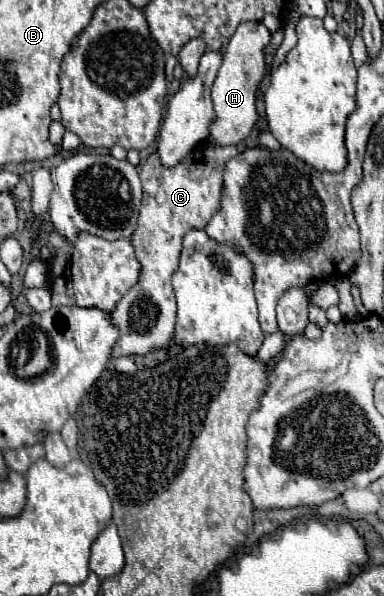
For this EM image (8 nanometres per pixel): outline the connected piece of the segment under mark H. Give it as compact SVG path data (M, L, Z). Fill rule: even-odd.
M241 23L233 37L229 39L227 47L223 49L223 63L219 67L219 73L215 77L211 99L215 109L215 121L209 127L209 143L217 147L225 145L237 145L249 137L257 123L257 111L255 111L255 89L261 83L265 75L265 57L263 47L269 43L271 33L263 27L263 23Z

